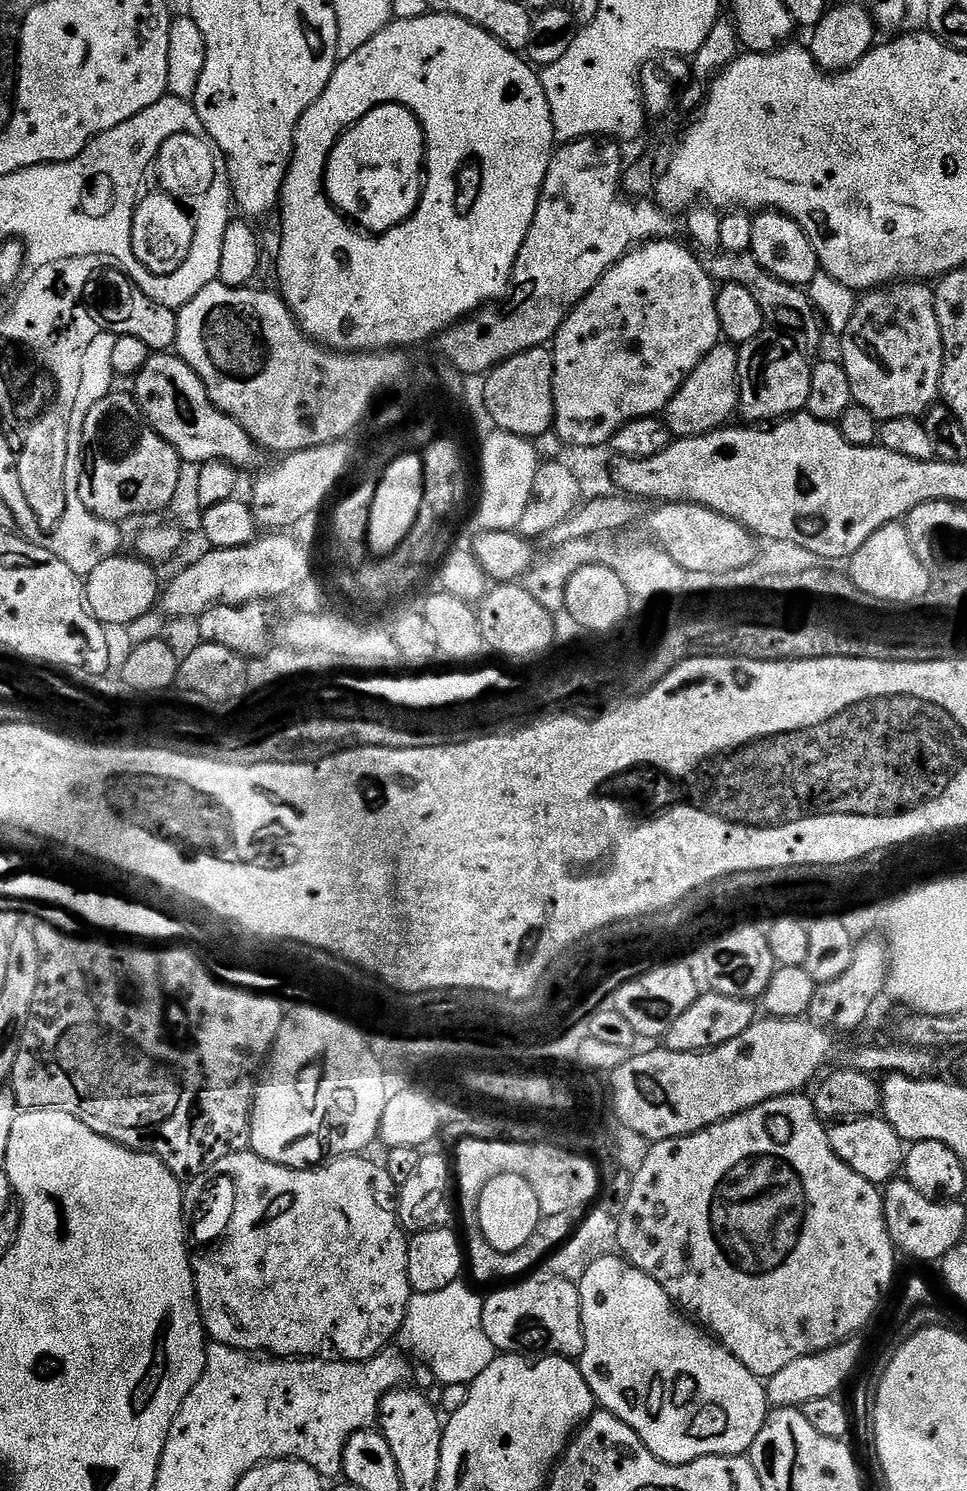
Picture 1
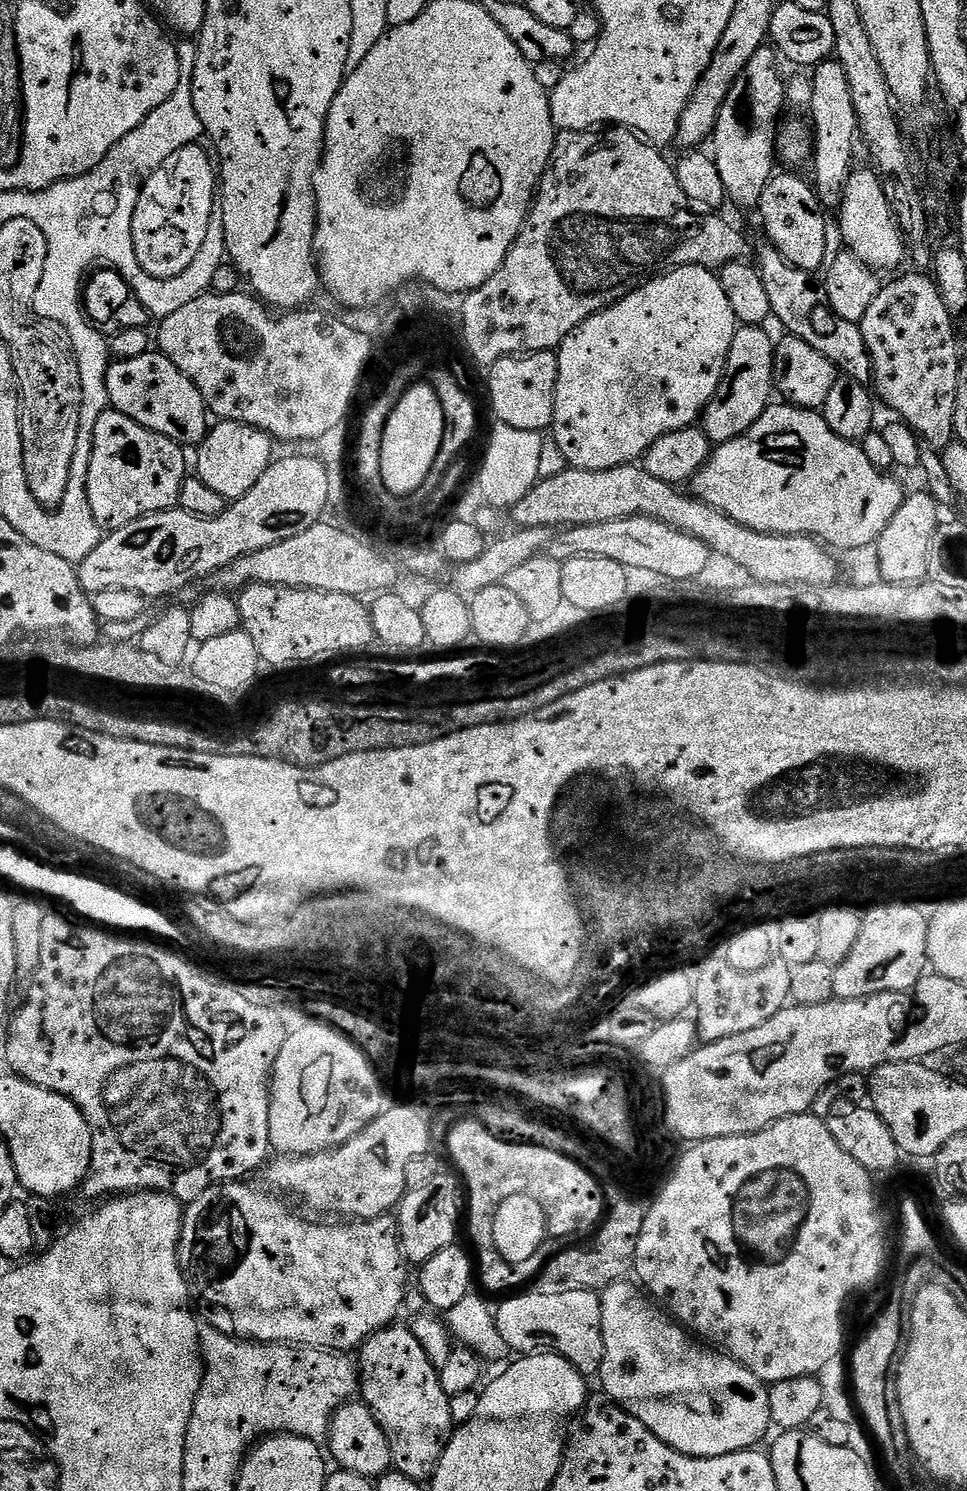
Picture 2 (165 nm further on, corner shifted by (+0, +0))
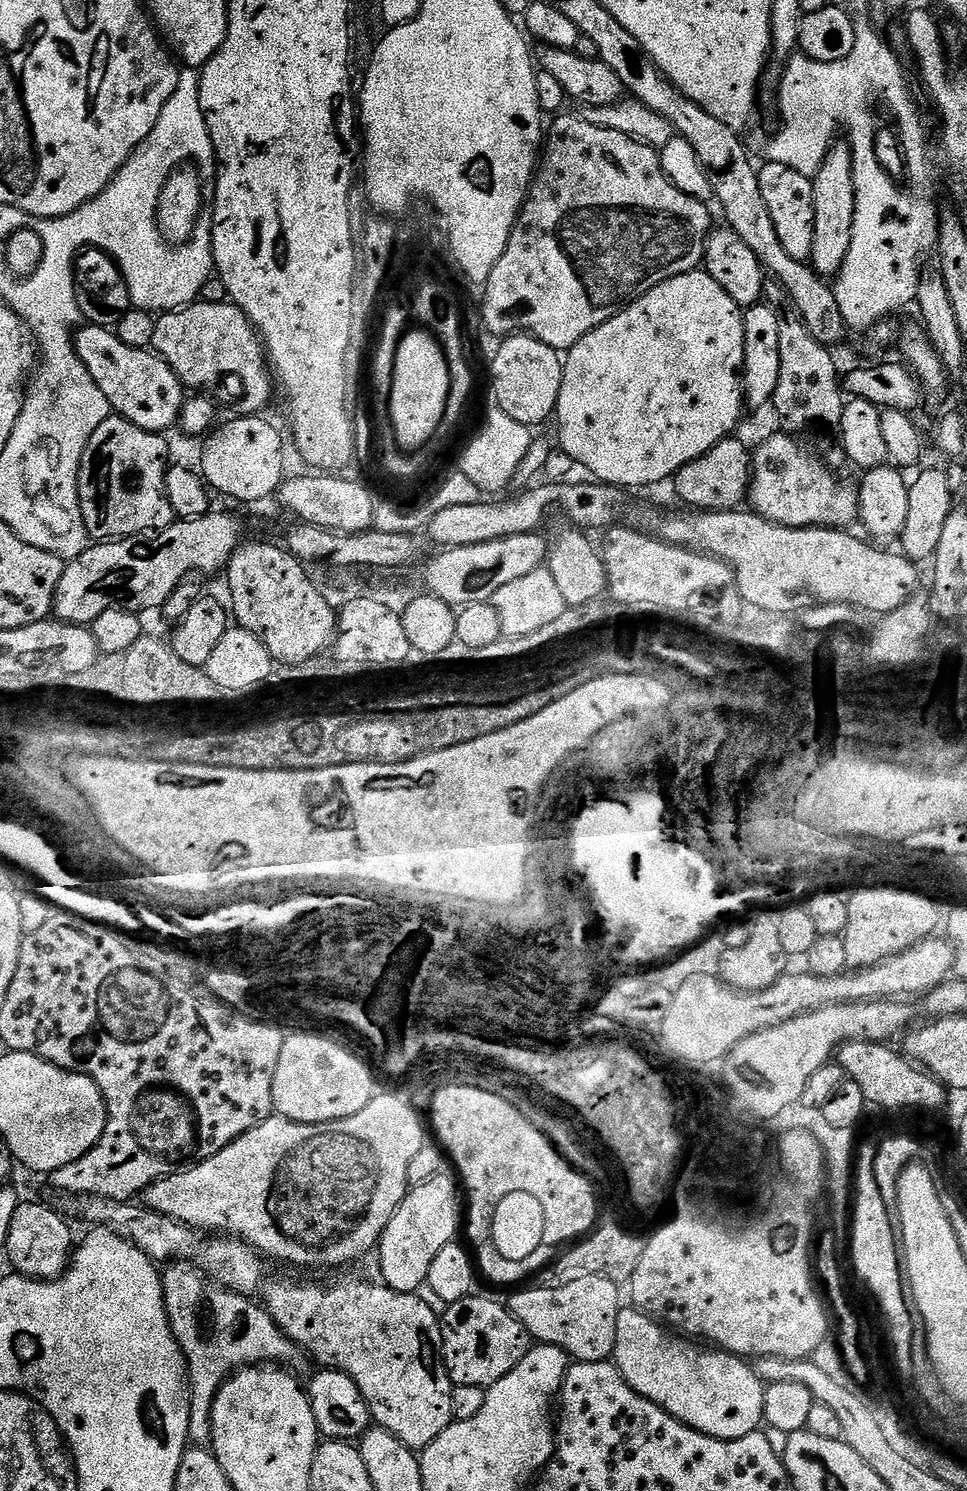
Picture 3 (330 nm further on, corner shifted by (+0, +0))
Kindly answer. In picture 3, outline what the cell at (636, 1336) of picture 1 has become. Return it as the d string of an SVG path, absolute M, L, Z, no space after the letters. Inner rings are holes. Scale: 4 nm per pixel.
M621 1307L614 1363L633 1391L685 1427L714 1440L741 1440L757 1431L764 1424L765 1381L739 1356L723 1350L703 1352L695 1346L700 1347L677 1338L635 1307Z

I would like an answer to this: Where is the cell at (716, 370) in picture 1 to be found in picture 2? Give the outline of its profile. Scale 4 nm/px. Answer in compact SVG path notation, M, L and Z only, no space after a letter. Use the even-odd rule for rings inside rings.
M746 324L737 327L734 342L730 342L728 361L724 367L724 378L714 398L704 407L702 431L713 445L725 444L741 436L769 407L768 400L774 396L774 340L768 337L767 327Z

